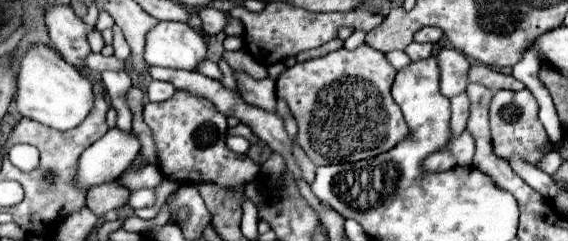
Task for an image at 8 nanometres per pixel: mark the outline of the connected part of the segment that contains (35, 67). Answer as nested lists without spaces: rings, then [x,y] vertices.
[[[38,43],[26,51],[20,63],[16,107],[24,117],[40,121],[58,131],[68,131],[80,125],[92,109],[92,85],[78,75],[78,71],[66,63],[56,49]]]

